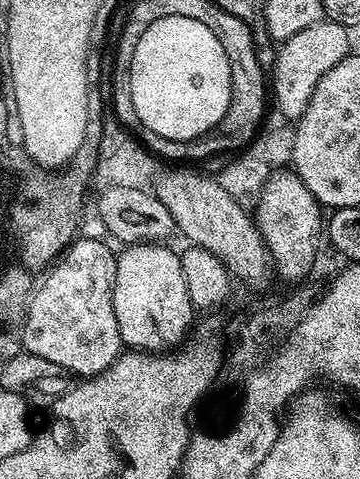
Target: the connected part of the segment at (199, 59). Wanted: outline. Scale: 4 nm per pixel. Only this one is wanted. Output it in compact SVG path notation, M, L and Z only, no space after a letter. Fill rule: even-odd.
M166 16L166 20L150 24L142 40L138 40L138 48L134 48L134 56L127 66L126 83L138 119L146 128L165 137L168 143L187 144L192 138L200 138L214 129L222 116L226 116L226 108L230 104L230 64L214 32L199 20L190 20L187 16Z

